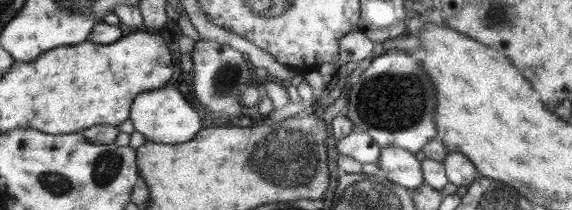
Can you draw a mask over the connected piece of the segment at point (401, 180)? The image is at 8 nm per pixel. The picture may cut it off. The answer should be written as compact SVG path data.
M395 146L382 147L376 165L379 174L395 185L405 189L415 189L421 185L422 169L419 169L419 161L409 150Z

